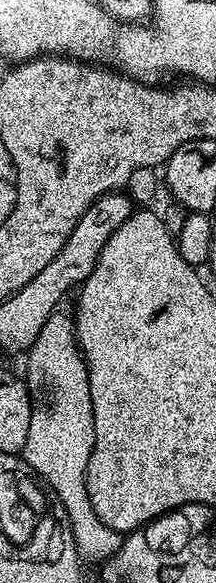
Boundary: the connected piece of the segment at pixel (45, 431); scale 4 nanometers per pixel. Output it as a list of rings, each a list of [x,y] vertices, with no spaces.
[[[58,309],[47,317],[47,325],[39,333],[27,352],[29,368],[23,374],[26,387],[49,387],[49,400],[34,406],[31,429],[27,429],[27,441],[23,463],[38,476],[42,484],[55,496],[65,511],[73,530],[73,540],[82,560],[97,563],[112,559],[121,548],[122,532],[111,529],[99,521],[99,513],[91,509],[91,497],[87,497],[85,474],[95,445],[95,417],[91,405],[89,368],[79,350],[75,319],[64,309]]]

